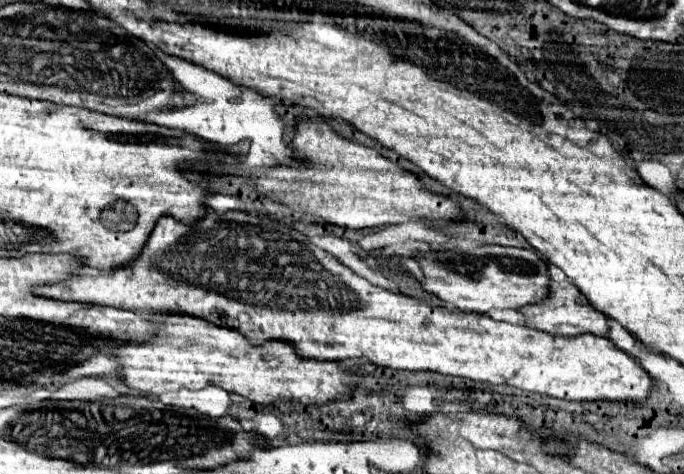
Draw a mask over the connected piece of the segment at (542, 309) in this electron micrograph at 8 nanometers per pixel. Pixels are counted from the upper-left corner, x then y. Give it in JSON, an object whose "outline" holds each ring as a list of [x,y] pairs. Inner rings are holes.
{"outline":[[[552,279],[548,285],[548,297],[534,305],[524,305],[518,309],[526,321],[526,327],[550,333],[550,335],[564,335],[564,337],[576,337],[576,335],[606,335],[606,315],[602,315],[598,309],[594,309],[588,299],[570,283],[570,279],[556,281]]]}

